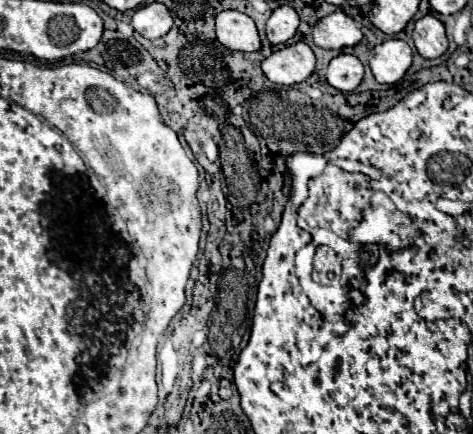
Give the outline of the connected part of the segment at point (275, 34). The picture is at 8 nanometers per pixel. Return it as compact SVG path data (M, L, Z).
M278 6L266 22L266 36L272 44L284 44L296 34L298 24L300 18L292 6Z

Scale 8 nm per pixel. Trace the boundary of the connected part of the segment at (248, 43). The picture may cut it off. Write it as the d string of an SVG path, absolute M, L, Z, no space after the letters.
M224 10L216 14L216 36L230 50L260 50L260 38L254 20L238 10Z

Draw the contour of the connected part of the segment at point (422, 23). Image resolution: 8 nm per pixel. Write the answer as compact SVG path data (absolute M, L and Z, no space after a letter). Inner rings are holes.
M426 14L420 20L416 20L416 28L414 28L412 38L414 38L416 50L420 52L422 58L438 58L448 48L444 24L432 14Z

